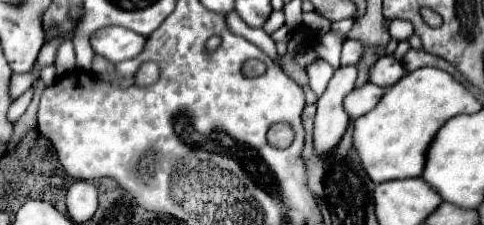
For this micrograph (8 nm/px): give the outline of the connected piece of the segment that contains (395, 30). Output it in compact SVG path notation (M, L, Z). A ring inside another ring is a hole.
M396 19L396 21L392 21L392 23L390 23L390 35L392 35L394 39L398 39L398 41L408 39L412 33L414 33L414 27L412 27L412 23L410 23L410 21Z

